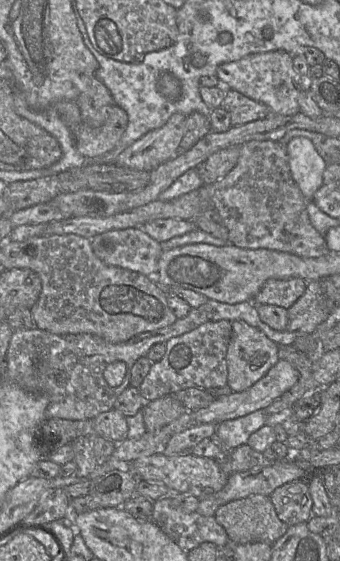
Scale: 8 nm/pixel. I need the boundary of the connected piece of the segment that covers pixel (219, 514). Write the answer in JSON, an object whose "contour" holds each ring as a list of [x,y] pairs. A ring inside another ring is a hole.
{"contour":[[[261,494],[230,501],[220,506],[214,517],[232,544],[273,544],[289,527],[278,518],[269,497]]]}

